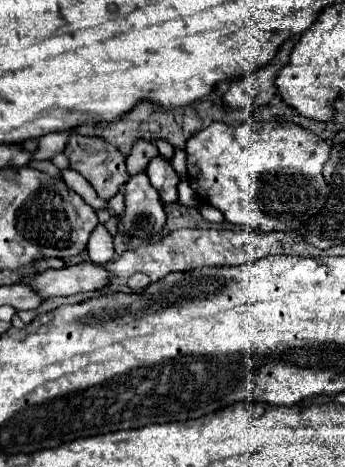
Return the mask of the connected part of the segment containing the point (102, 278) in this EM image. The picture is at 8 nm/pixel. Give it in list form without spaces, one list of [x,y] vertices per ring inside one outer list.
[[[80,263],[64,269],[48,269],[34,277],[26,277],[24,283],[32,285],[44,297],[56,295],[76,295],[86,291],[100,291],[112,281],[106,267],[94,263]]]

